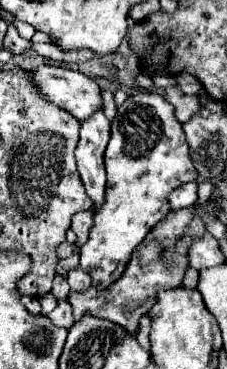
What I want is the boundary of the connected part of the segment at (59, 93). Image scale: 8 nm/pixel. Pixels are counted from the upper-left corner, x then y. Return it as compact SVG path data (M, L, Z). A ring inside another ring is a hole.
M41 65L33 73L35 85L43 97L63 107L79 121L87 121L97 109L103 109L101 87L95 79L57 65Z

